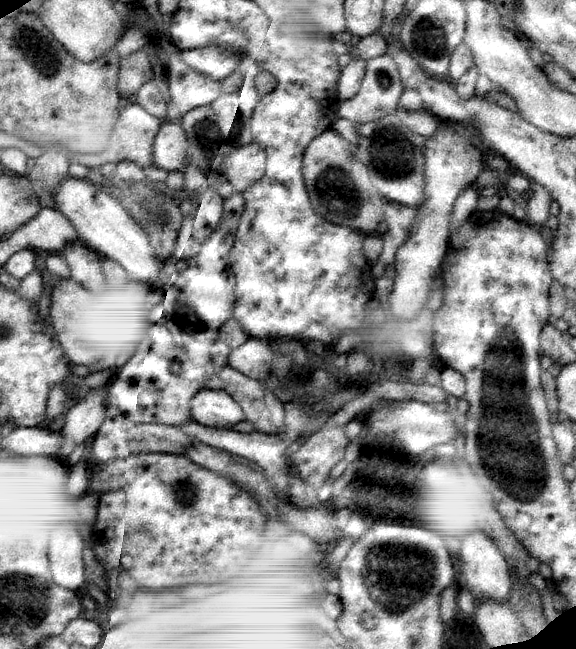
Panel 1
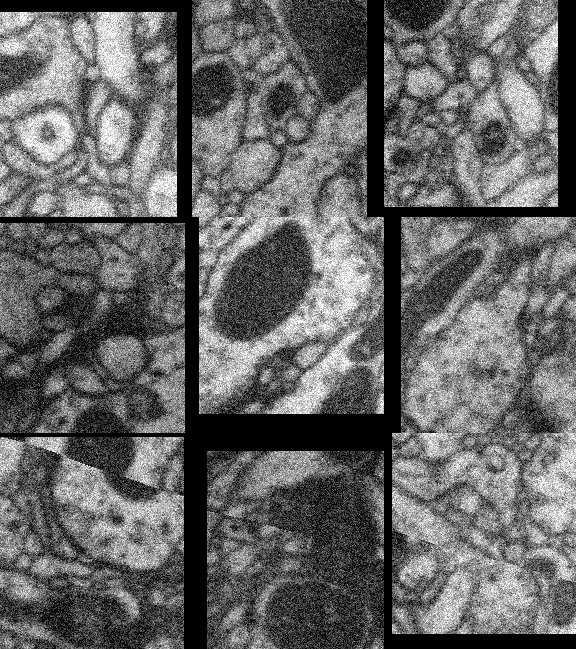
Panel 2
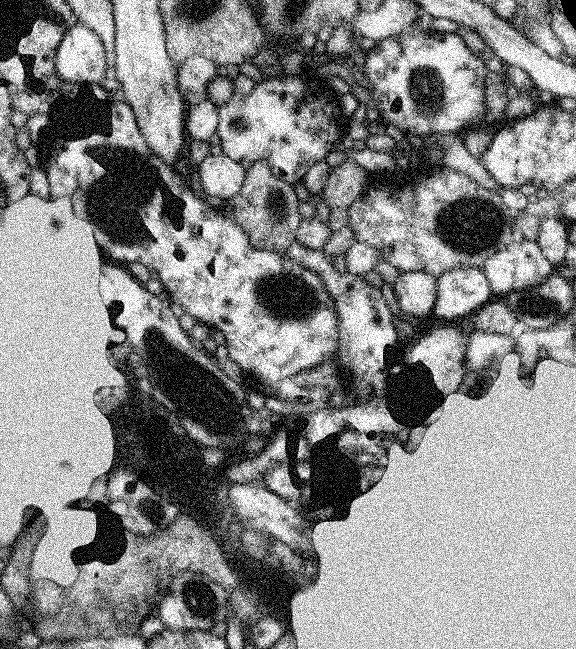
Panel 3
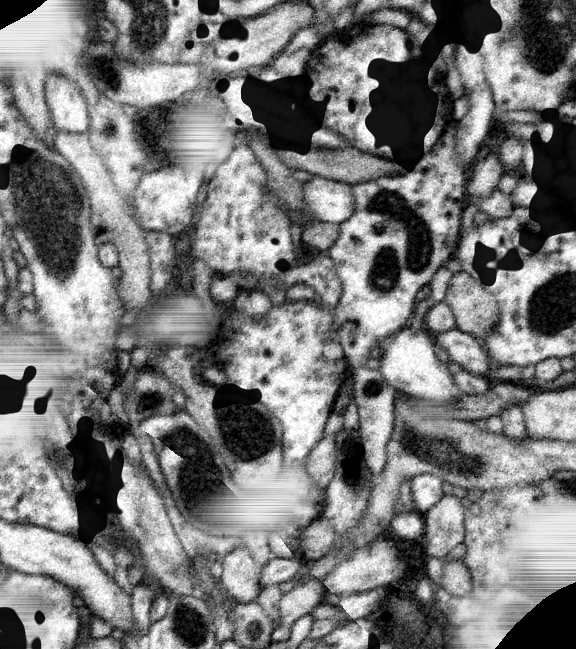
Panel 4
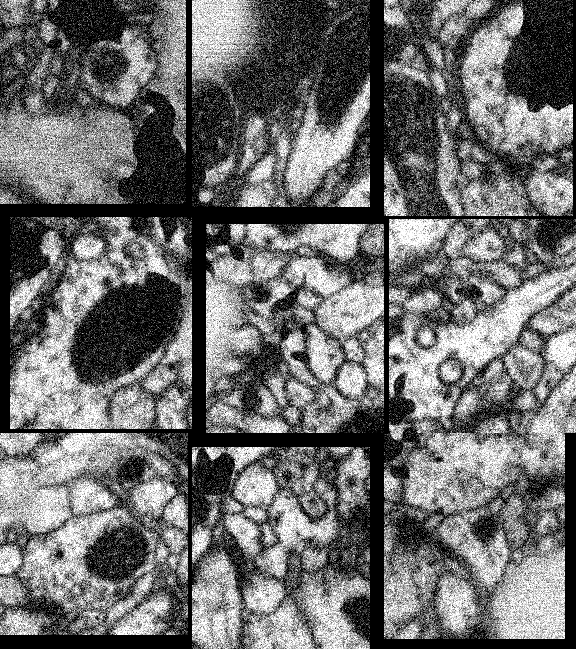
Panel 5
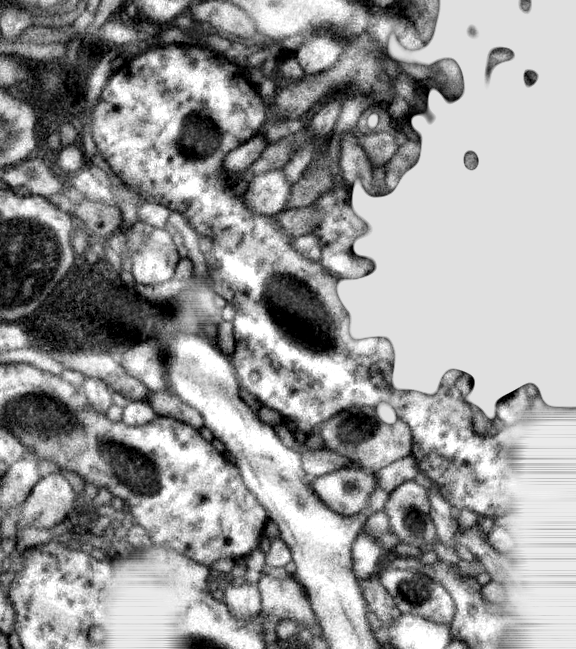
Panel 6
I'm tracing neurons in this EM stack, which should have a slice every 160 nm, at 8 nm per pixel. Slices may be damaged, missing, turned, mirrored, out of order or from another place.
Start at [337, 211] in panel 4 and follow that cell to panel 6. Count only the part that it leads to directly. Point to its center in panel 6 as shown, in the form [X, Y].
[268, 192]

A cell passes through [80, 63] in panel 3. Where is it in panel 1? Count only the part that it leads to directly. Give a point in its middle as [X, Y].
[65, 552]

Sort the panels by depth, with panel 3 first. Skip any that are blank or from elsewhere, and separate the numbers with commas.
3, 5, 2, 6, 1, 4

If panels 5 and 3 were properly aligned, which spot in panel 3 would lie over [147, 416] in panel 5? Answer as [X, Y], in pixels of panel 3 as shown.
[290, 210]

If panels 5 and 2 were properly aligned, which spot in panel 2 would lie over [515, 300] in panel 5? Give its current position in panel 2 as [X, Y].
[525, 267]

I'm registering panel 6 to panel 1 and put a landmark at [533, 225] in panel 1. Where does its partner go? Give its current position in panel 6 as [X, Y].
[215, 567]

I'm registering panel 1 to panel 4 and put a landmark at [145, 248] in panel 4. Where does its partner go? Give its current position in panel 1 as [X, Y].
[417, 383]

